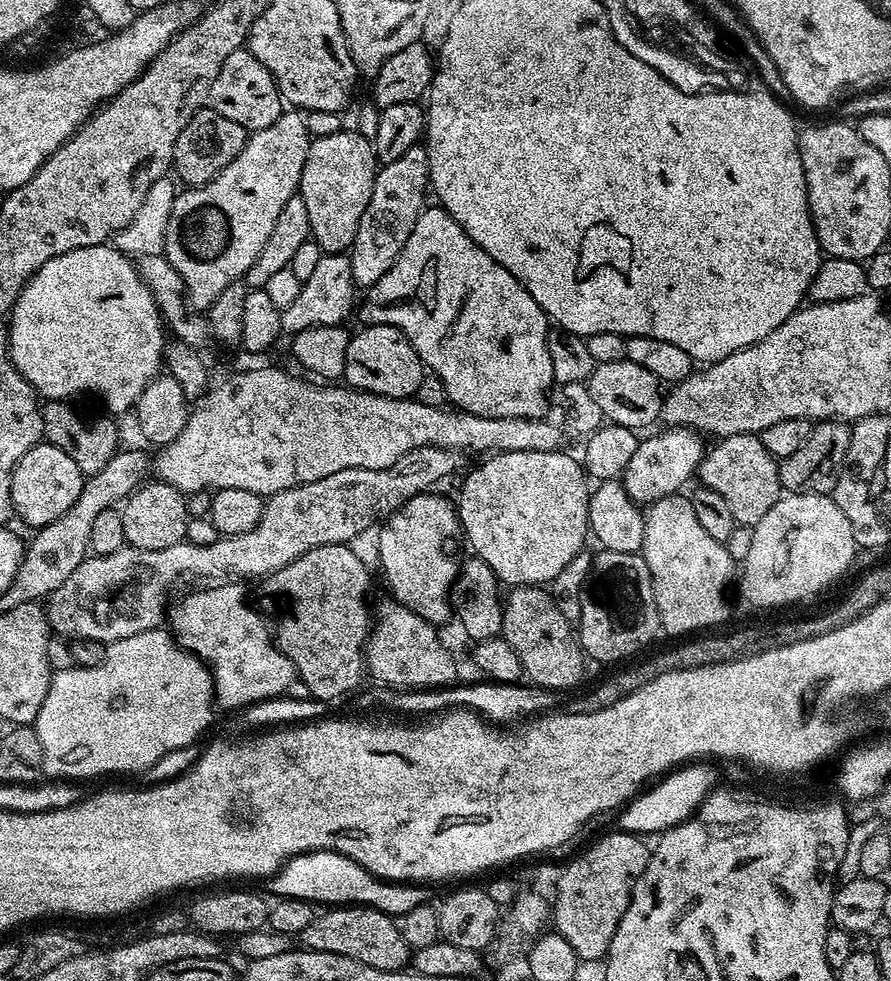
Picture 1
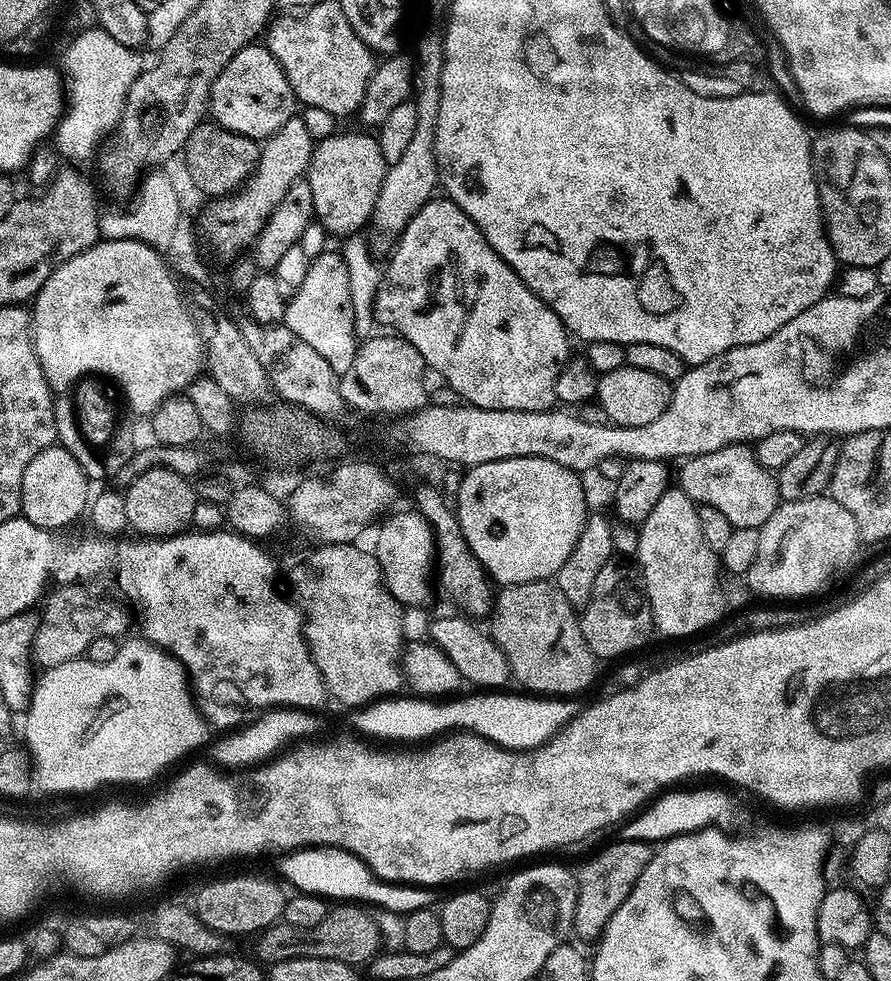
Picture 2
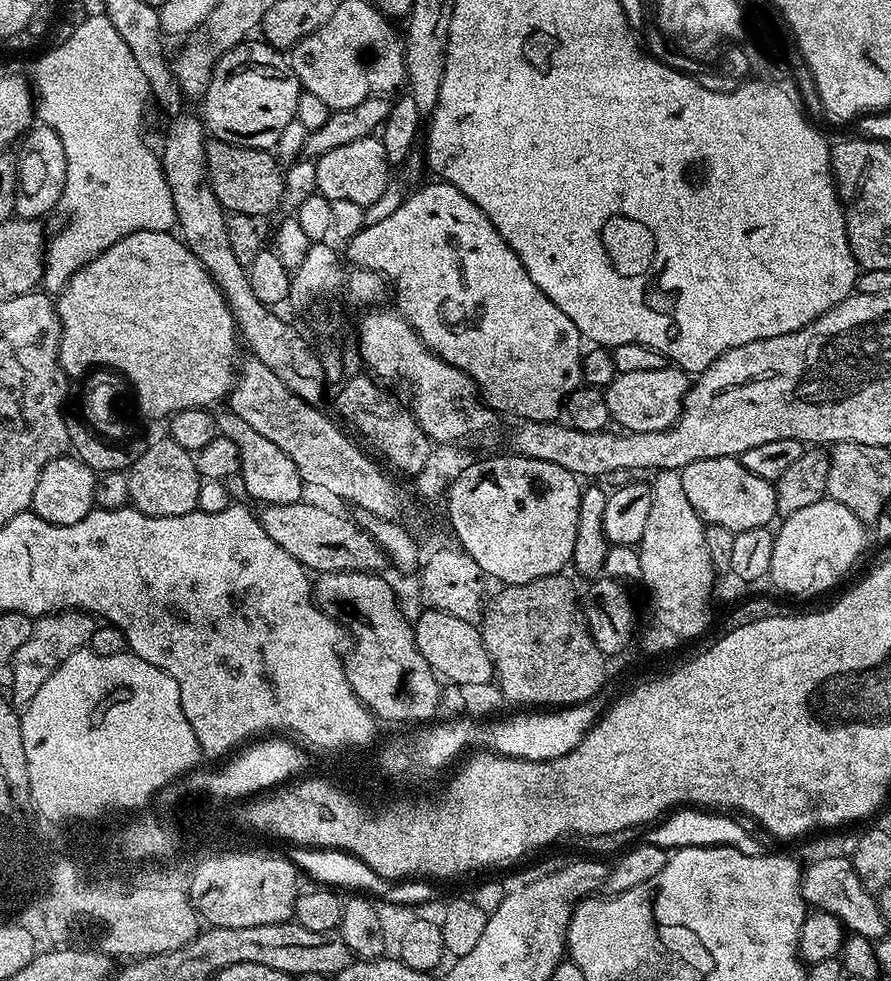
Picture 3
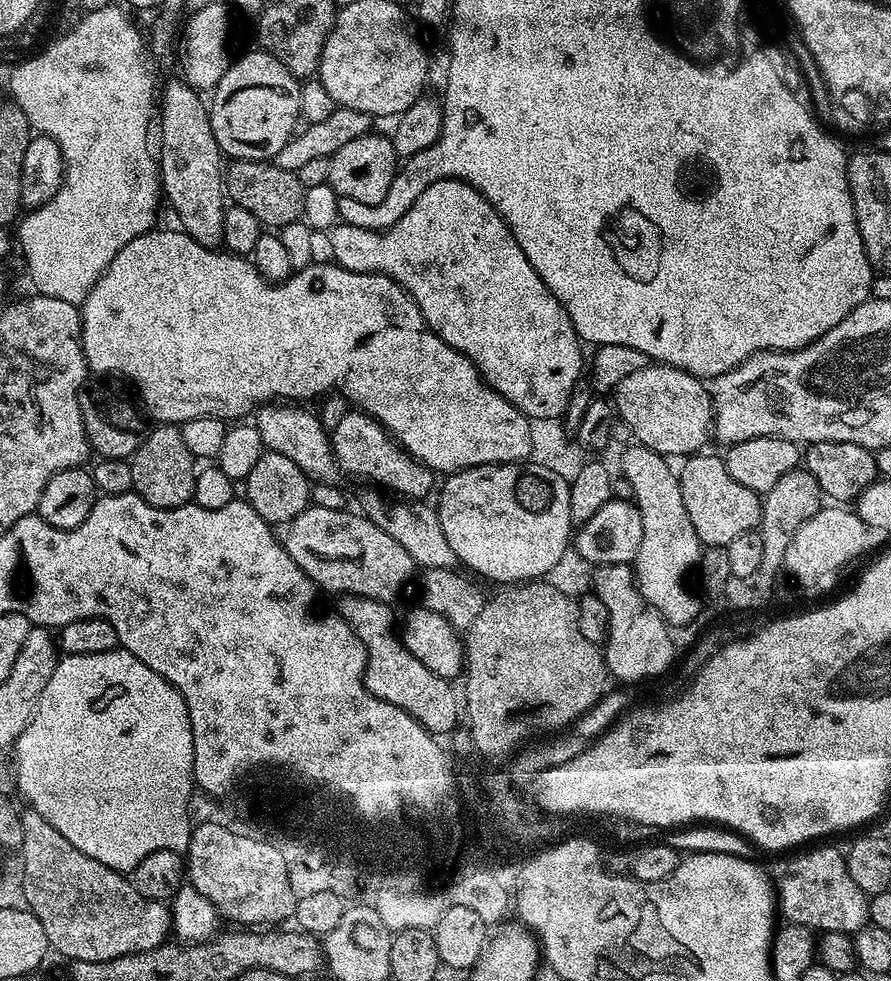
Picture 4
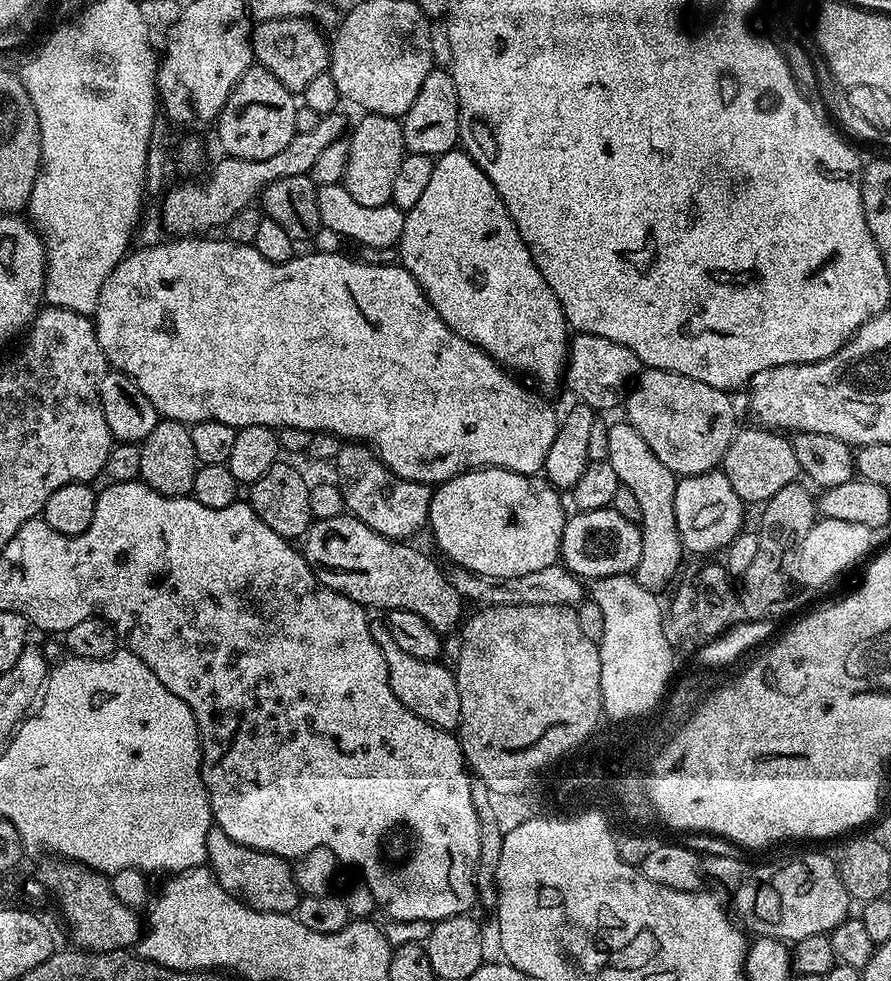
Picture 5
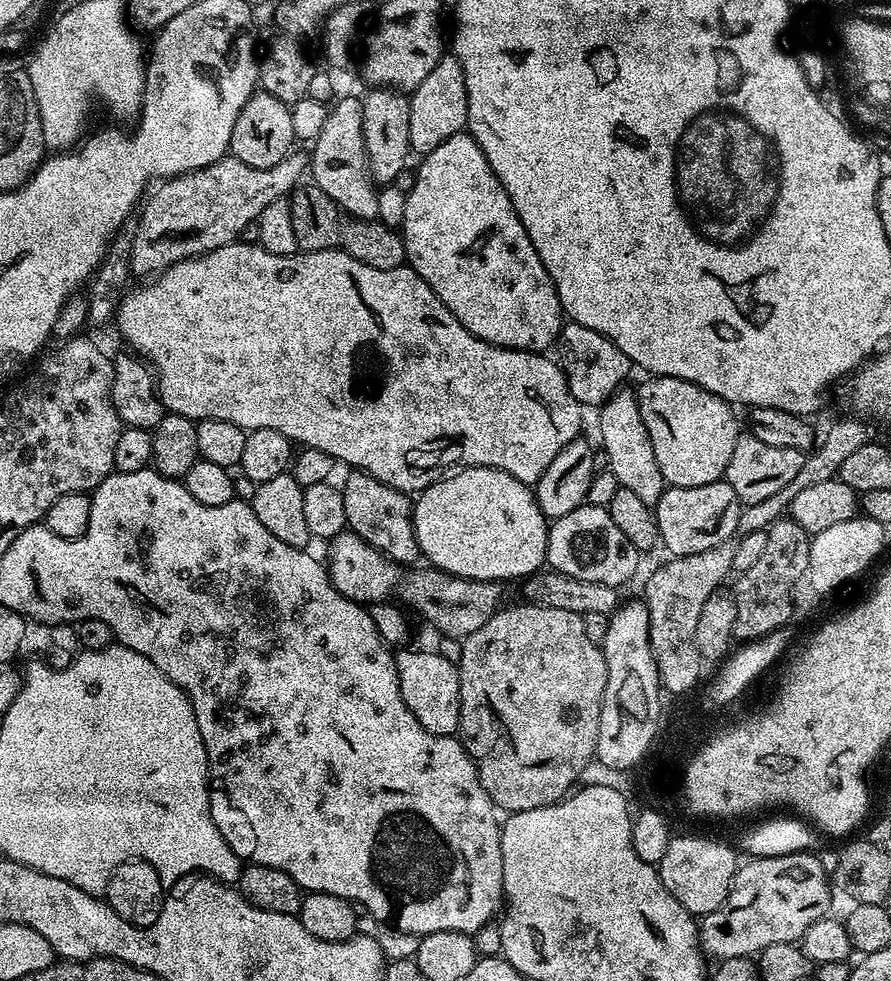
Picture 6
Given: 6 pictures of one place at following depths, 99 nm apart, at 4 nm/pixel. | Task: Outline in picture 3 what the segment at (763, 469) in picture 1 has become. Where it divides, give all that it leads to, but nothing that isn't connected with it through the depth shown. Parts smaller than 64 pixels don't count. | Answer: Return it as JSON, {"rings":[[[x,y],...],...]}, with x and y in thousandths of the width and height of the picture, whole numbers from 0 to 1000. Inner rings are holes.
{"rings":[[[824,465],[815,467],[788,467],[762,478],[765,499],[774,508],[774,516],[785,524],[791,535],[805,534],[820,542],[863,537],[872,529],[871,495],[851,483],[842,483],[837,475]]]}

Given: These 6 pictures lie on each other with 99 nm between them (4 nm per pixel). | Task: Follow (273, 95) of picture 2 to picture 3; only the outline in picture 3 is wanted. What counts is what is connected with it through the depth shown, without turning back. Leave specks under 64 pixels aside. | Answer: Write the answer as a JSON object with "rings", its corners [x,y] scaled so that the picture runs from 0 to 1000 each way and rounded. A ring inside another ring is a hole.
{"rings":[[[283,39],[263,47],[242,64],[227,99],[227,125],[239,143],[305,153],[316,141],[316,133],[332,121],[338,93],[324,58],[295,40]]]}

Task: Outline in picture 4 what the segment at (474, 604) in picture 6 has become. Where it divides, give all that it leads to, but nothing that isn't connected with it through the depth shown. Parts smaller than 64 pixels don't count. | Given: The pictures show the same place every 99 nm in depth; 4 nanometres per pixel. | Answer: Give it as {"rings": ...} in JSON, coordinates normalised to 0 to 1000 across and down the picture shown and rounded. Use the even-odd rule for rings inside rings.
{"rings":[[[348,516],[334,524],[334,528],[325,531],[316,542],[319,560],[334,573],[334,577],[349,589],[351,596],[365,599],[368,603],[387,608],[410,608],[432,614],[443,613],[443,608],[462,591],[462,582],[468,582],[469,576],[462,572],[462,566],[433,540],[429,540],[419,530],[395,520],[370,520]]]}

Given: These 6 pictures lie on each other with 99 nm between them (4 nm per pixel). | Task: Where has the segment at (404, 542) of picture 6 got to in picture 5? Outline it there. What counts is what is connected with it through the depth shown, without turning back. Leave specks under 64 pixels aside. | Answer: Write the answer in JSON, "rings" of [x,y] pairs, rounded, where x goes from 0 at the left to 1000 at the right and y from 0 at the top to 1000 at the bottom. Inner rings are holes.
{"rings":[[[391,451],[383,456],[375,468],[376,493],[382,497],[386,517],[403,528],[415,540],[429,544],[435,550],[457,551],[480,533],[480,521],[486,498],[464,489],[442,488],[440,480],[426,470],[425,465],[407,451]]]}

